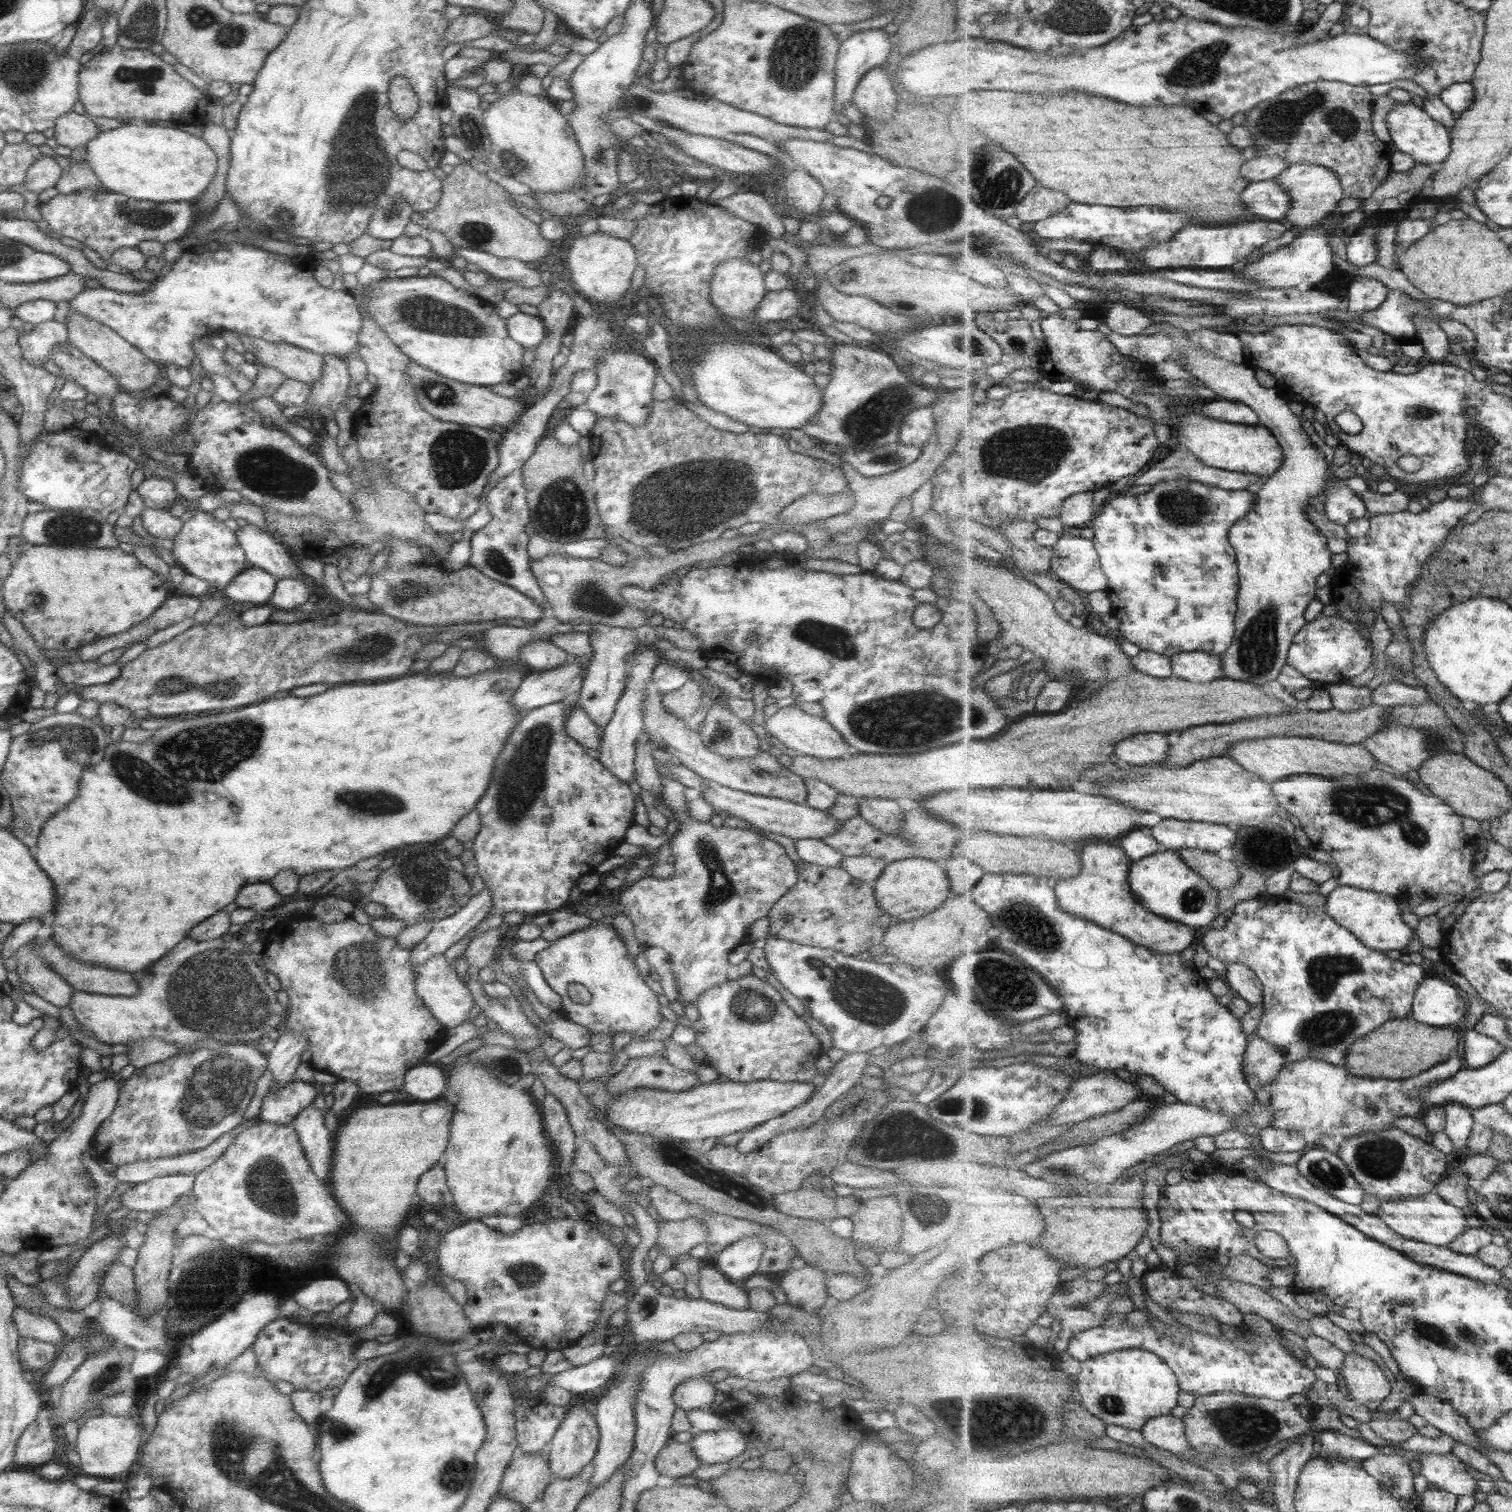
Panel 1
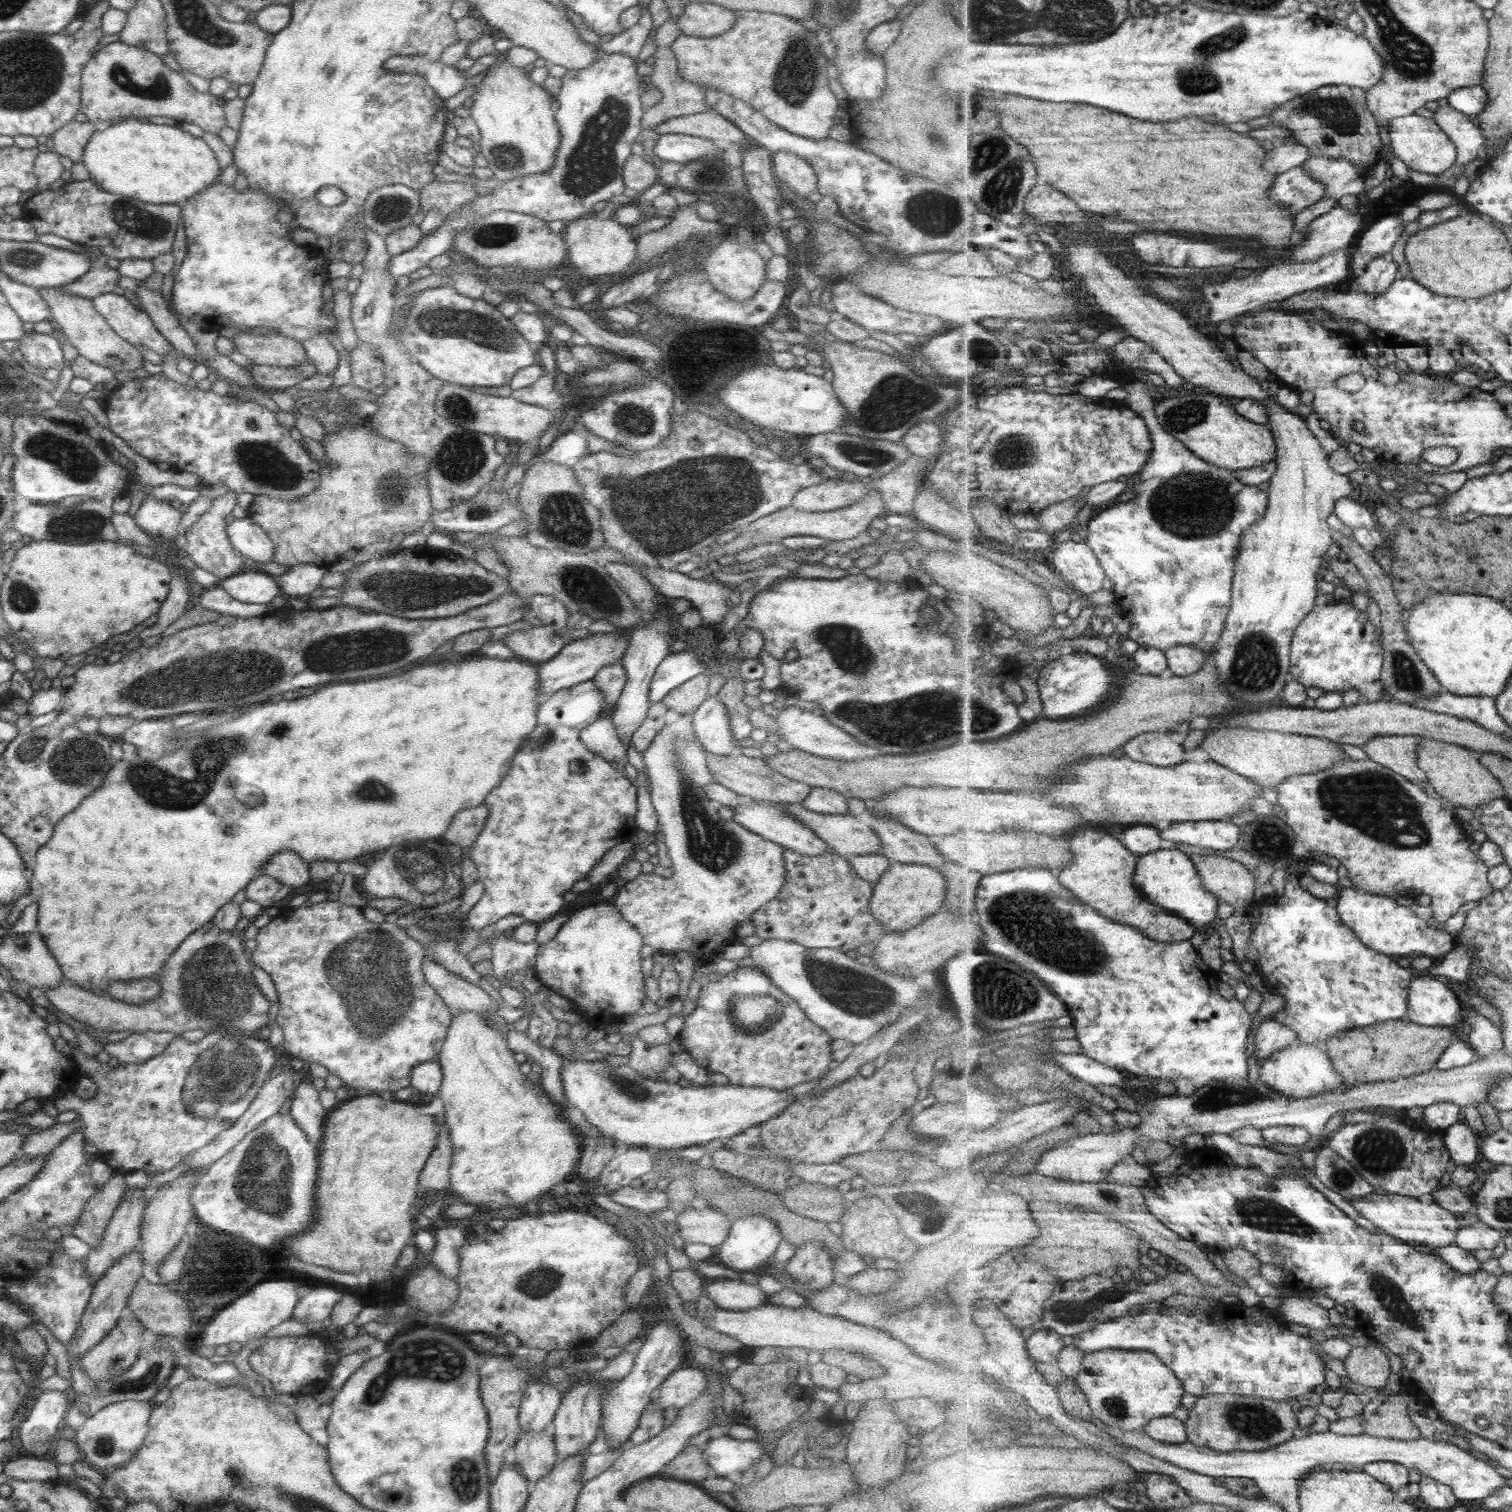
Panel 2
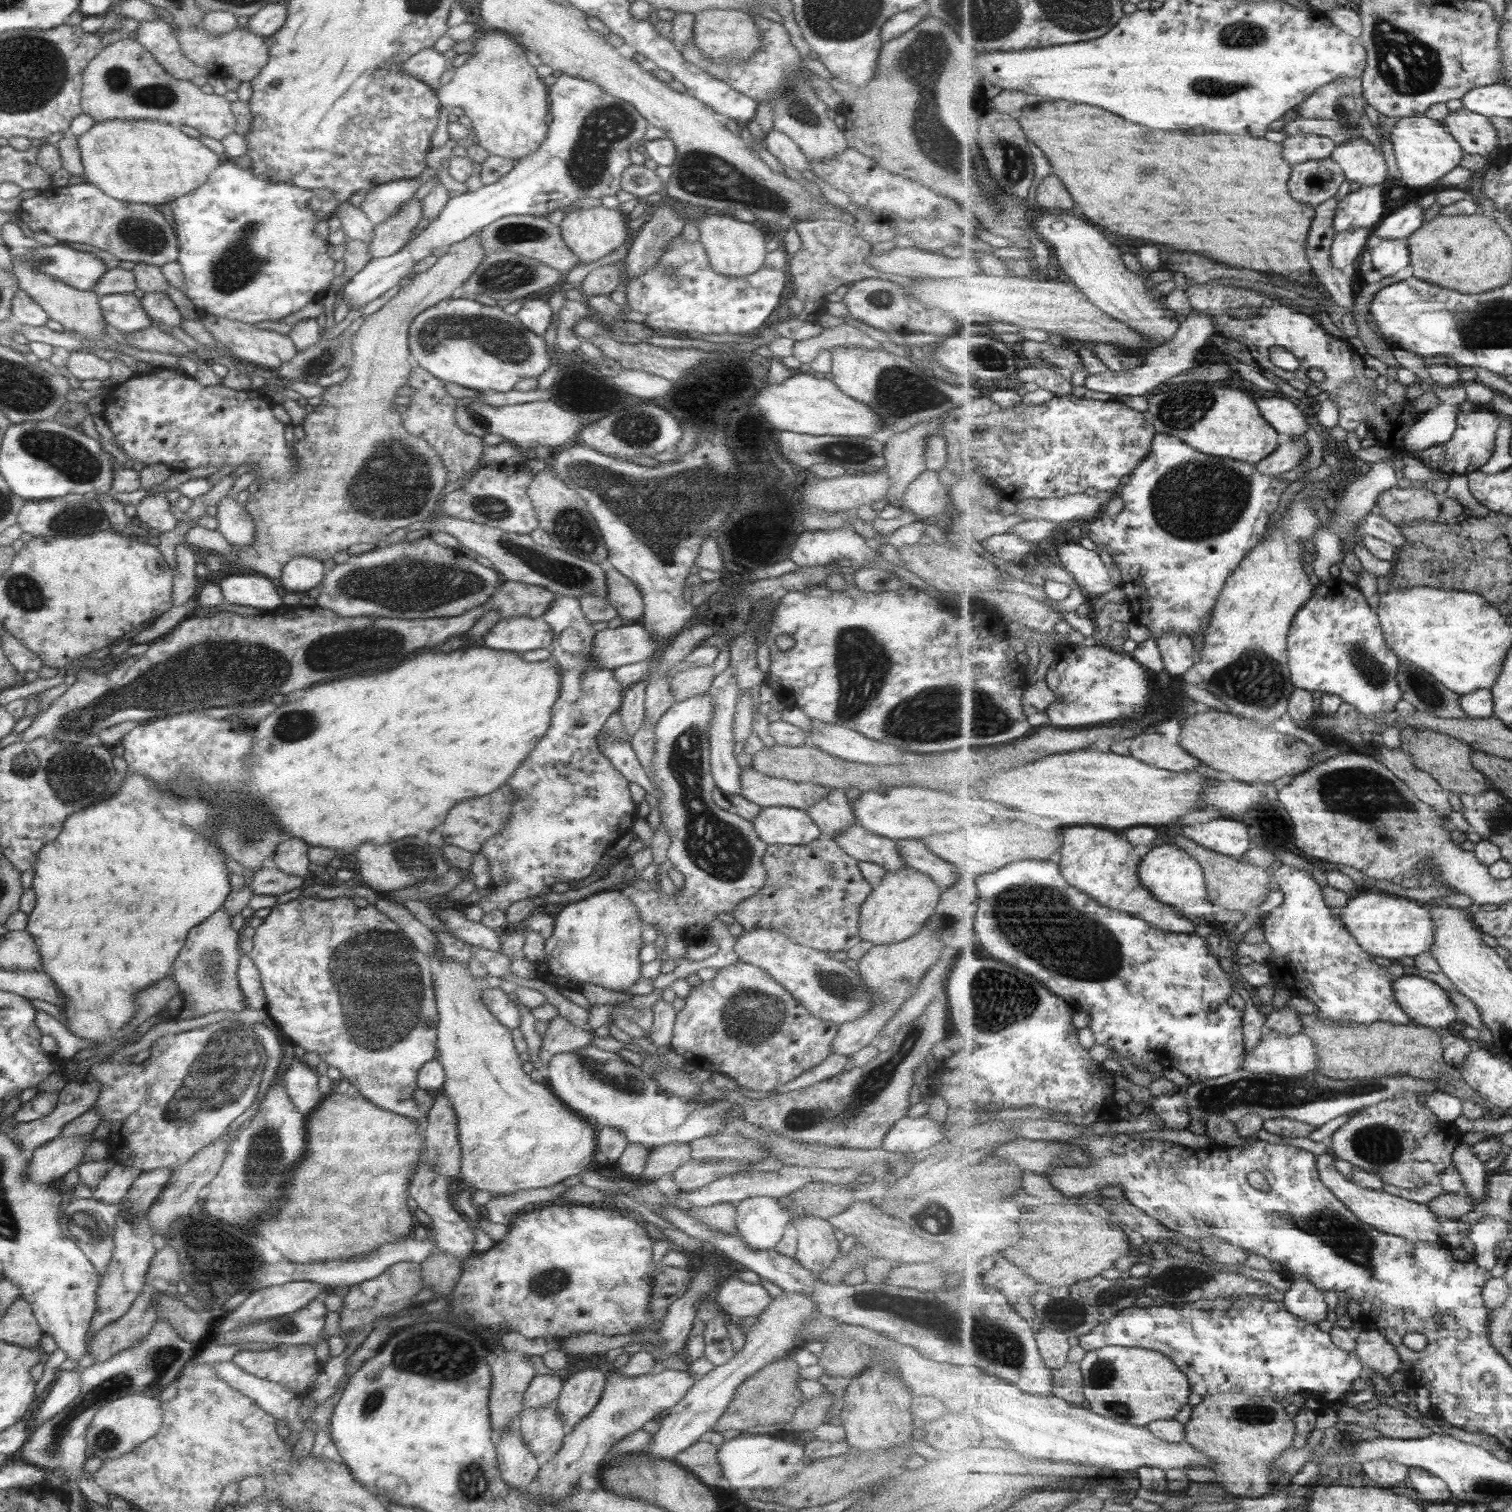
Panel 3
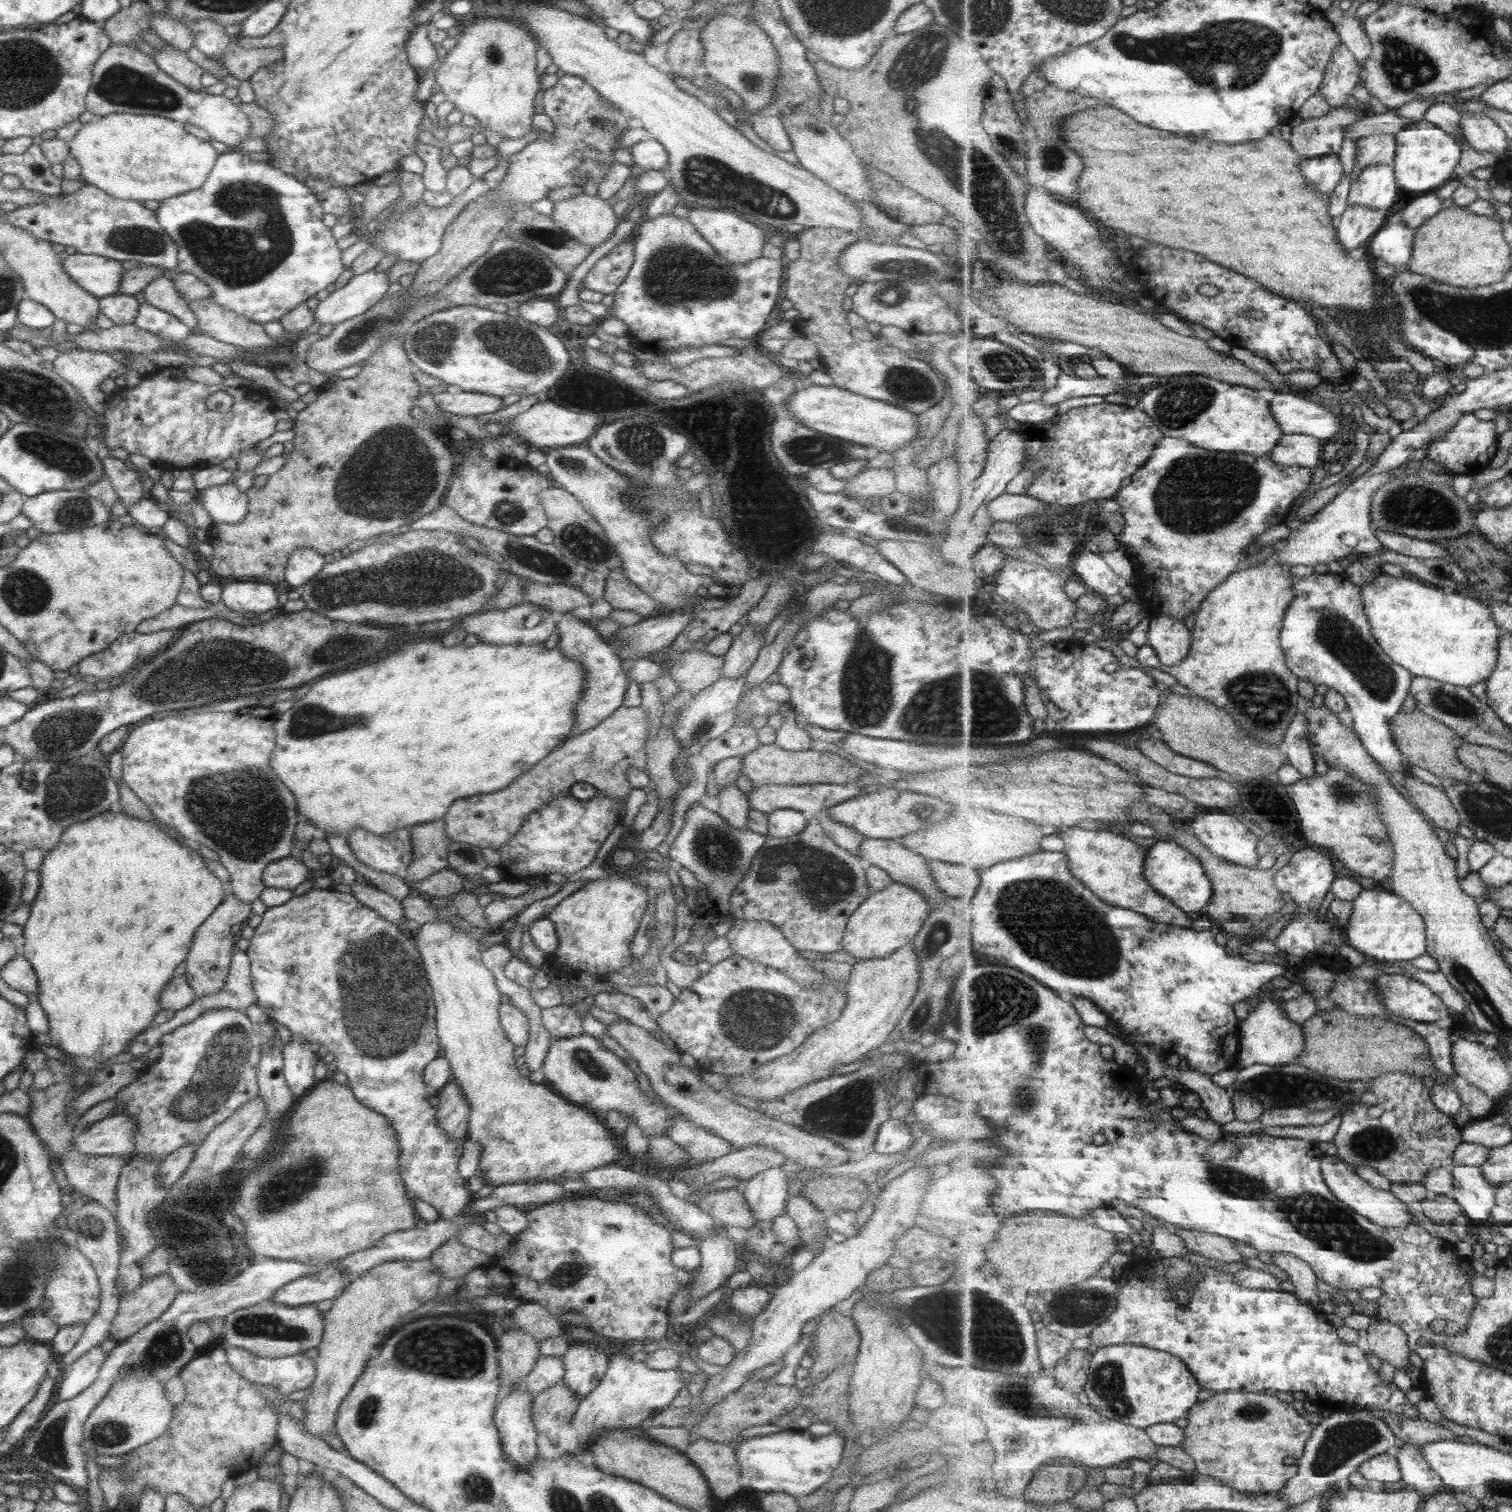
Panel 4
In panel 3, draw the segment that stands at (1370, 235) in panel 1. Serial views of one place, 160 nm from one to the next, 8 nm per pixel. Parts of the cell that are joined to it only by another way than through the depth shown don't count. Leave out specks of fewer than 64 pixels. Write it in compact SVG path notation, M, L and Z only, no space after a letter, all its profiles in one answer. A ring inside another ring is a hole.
M1417 202L1404 205L1384 216L1382 222L1374 228L1374 234L1382 240L1401 240L1410 237L1423 226L1423 209Z

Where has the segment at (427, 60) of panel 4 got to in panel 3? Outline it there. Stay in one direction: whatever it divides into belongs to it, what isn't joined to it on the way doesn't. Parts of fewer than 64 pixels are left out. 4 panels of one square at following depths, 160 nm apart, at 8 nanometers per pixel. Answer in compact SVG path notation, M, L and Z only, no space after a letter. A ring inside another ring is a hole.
M424 48L409 56L398 68L401 73L415 77L435 92L440 87L440 76L450 66L440 52L433 48Z

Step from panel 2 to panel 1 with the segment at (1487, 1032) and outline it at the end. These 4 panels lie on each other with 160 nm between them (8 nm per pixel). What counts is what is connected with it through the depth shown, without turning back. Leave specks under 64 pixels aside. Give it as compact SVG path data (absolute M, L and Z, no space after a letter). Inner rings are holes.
M1474 1028L1465 1031L1463 1035L1463 1048L1466 1066L1468 1068L1481 1068L1495 1062L1500 1054L1508 1048L1492 1036L1481 1034Z

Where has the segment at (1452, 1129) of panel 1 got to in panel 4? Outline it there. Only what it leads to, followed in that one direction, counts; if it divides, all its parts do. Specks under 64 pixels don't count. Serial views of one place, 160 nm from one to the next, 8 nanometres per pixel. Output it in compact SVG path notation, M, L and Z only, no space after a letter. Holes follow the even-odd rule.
M1453 1165L1451 1169L1456 1190L1453 1198L1462 1206L1463 1221L1487 1224L1496 1205L1496 1188L1479 1165Z

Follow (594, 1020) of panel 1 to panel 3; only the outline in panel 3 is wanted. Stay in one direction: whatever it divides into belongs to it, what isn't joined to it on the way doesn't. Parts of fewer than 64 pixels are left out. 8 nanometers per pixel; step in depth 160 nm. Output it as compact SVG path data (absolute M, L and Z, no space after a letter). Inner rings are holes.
M623 887L569 903L555 916L552 934L543 941L543 956L535 965L537 976L558 988L577 989L588 982L622 993L640 977L638 952L642 947L643 927Z

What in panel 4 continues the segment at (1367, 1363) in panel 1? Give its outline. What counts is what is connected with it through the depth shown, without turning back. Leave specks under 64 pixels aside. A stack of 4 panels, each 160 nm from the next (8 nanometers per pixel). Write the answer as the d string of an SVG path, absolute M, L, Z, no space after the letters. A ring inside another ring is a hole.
M1377 1317L1371 1319L1366 1330L1371 1353L1383 1362L1389 1362L1396 1369L1409 1366L1411 1348L1409 1337L1399 1325Z

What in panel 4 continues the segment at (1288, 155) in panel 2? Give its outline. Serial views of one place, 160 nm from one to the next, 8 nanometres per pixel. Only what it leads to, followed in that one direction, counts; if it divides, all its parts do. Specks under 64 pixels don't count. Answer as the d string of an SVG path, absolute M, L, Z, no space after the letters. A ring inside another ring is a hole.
M1349 105L1331 108L1325 116L1302 121L1293 127L1289 141L1303 159L1339 154L1347 137L1346 126L1368 112L1368 109L1354 109Z

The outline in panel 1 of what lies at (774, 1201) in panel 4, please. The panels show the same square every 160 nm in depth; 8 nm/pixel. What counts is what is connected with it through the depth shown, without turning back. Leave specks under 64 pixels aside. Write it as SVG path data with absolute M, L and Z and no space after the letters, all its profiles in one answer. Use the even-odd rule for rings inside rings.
M746 1236L714 1255L715 1268L727 1281L737 1285L757 1273L761 1251L762 1242Z

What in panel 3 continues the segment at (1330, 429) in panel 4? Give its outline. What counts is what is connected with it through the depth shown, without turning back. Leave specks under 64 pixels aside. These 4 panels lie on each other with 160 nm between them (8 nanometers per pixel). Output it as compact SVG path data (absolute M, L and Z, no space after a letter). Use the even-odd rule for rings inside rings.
M1273 396L1260 398L1257 403L1263 418L1281 434L1291 437L1303 436L1307 432L1309 416L1295 405L1294 399Z

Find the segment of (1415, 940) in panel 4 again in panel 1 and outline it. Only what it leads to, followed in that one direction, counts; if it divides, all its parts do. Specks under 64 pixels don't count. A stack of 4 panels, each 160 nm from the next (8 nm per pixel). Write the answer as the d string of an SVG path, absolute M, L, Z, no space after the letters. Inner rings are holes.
M1339 884L1326 896L1325 907L1327 913L1330 913L1343 927L1351 930L1351 933L1354 933L1359 940L1363 941L1363 944L1383 952L1386 950L1407 952L1409 942L1413 941L1413 930L1403 922L1402 911L1397 906L1397 901L1399 901L1399 898L1388 894Z

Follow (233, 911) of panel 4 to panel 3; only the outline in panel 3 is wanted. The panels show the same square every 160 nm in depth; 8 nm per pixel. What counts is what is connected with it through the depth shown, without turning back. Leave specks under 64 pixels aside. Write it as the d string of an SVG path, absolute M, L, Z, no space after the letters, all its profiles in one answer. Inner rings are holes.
M221 907L189 930L183 948L171 963L169 976L179 993L175 993L160 1011L163 1021L189 1020L217 1010L245 1010L244 996L236 979L241 951L237 947L237 932L231 928L230 918L230 914Z

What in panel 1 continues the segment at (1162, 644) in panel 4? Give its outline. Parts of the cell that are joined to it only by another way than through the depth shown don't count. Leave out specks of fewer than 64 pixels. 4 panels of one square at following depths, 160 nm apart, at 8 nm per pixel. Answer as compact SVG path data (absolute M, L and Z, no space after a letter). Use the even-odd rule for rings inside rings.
M1205 651L1180 652L1171 656L1173 674L1191 682L1207 683L1225 677L1220 655Z

